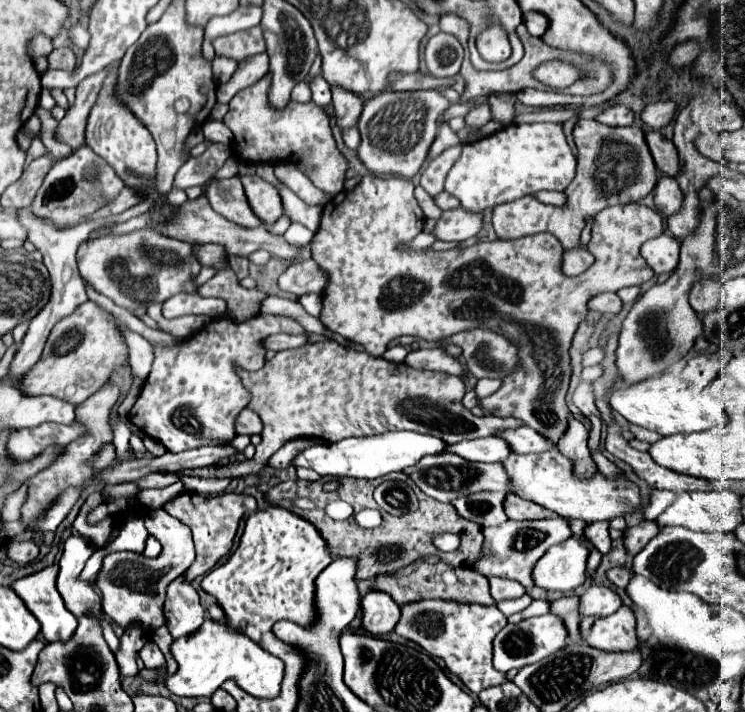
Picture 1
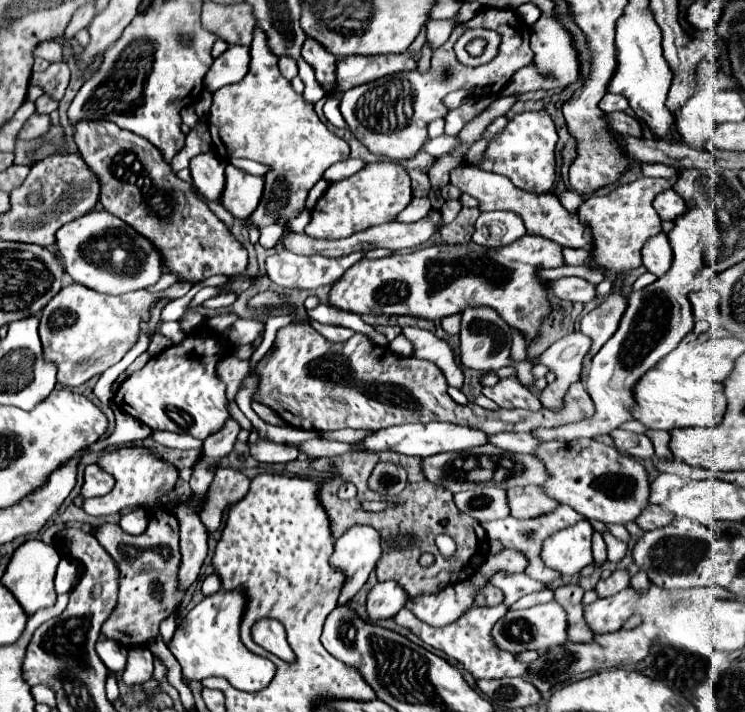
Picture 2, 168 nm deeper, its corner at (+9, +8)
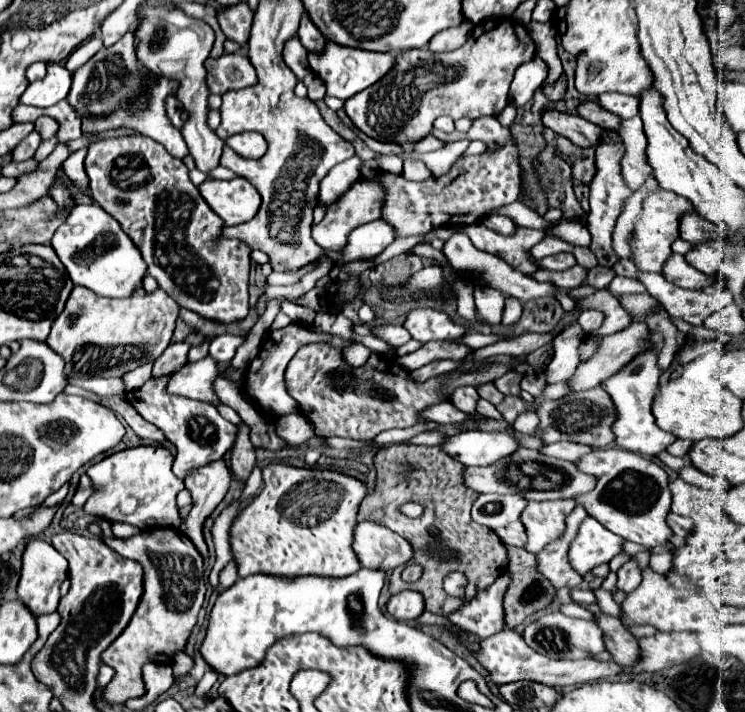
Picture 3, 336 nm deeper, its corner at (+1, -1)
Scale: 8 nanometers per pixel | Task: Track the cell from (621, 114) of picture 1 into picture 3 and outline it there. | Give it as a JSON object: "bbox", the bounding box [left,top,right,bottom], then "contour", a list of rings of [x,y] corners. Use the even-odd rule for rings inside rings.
{"bbox":[599,92,639,118],"contour":[[[615,92],[601,94],[599,104],[605,110],[609,110],[609,112],[621,116],[621,118],[631,118],[639,112],[639,98],[633,98],[633,96],[627,96],[627,94],[615,94]]]}

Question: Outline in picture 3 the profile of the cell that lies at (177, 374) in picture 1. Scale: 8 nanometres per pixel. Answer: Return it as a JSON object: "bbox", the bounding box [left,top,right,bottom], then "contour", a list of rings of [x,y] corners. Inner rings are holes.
{"bbox":[127,376,237,480],"contour":[[[165,376],[151,378],[145,382],[139,390],[129,392],[127,400],[133,404],[133,408],[151,424],[155,424],[165,438],[177,446],[177,456],[173,462],[173,474],[181,480],[187,478],[187,474],[199,466],[205,466],[209,462],[221,460],[235,442],[237,426],[225,420],[213,404],[183,398],[183,396],[171,396],[165,390]]]}

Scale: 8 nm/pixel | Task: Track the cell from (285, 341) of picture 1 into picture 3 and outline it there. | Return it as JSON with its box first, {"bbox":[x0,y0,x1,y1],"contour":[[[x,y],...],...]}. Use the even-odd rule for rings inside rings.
{"bbox":[209,334,243,362],"contour":[[[223,334],[223,336],[215,336],[209,342],[209,356],[215,362],[231,362],[235,348],[243,342],[241,336],[233,336],[233,334]]]}

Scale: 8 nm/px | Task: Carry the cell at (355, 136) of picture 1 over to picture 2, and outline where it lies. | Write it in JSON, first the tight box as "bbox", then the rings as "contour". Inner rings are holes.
{"bbox":[323,97,345,129],"contour":[[[333,97],[333,99],[327,99],[323,111],[325,111],[325,117],[327,117],[327,121],[329,121],[331,125],[335,125],[335,127],[339,127],[339,129],[345,127],[345,121],[343,121],[341,111],[339,111],[339,99],[335,99],[335,97]]]}

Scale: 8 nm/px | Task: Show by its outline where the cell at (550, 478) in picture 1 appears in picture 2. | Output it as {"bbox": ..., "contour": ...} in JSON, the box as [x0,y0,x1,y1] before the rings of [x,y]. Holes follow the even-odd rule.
{"bbox":[533,439,649,525],"contour":[[[575,439],[569,443],[549,441],[541,443],[533,455],[539,457],[547,473],[551,473],[541,485],[543,491],[547,491],[551,499],[573,507],[587,519],[627,525],[633,523],[649,503],[649,483],[643,465],[633,457],[619,453],[615,447],[595,439]]]}

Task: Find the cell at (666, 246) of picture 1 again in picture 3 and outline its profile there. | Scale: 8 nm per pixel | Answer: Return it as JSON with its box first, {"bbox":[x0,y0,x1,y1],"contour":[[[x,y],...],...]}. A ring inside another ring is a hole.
{"bbox":[663,254,727,290],"contour":[[[673,254],[665,268],[663,268],[663,276],[673,282],[675,286],[687,288],[687,290],[709,290],[709,288],[725,288],[727,286],[727,278],[723,278],[721,274],[717,276],[705,276],[699,270],[695,270],[693,266],[689,266],[685,262],[683,256]]]}

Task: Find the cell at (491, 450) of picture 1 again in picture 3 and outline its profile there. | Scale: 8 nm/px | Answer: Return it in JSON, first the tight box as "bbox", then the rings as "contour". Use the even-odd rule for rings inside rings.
{"bbox":[541,442,593,462],"contour":[[[555,442],[555,444],[547,444],[541,448],[543,454],[553,456],[553,458],[561,458],[561,460],[571,460],[577,462],[583,454],[589,454],[593,448],[591,446],[583,446],[577,442]]]}

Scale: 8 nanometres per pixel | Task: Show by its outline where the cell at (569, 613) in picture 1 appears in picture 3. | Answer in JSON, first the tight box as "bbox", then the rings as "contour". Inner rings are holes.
{"bbox":[595,614,639,668],"contour":[[[601,614],[595,620],[605,634],[607,650],[613,654],[613,660],[625,668],[633,668],[639,662],[639,640],[623,626],[619,618]]]}

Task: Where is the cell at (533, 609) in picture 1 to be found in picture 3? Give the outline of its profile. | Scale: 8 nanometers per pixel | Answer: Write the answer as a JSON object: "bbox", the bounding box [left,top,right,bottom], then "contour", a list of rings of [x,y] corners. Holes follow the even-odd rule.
{"bbox":[561,602,593,620],"contour":[[[575,602],[561,606],[561,612],[563,612],[563,614],[567,614],[567,616],[573,616],[573,618],[585,618],[585,620],[593,620],[593,614],[591,614],[587,608],[583,608],[583,606],[575,604]]]}

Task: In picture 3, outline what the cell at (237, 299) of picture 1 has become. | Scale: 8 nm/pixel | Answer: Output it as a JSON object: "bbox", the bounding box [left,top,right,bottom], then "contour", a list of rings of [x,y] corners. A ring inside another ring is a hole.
{"bbox":[47,286,179,378],"contour":[[[75,286],[65,304],[65,310],[55,318],[53,328],[49,332],[47,344],[65,360],[65,374],[71,378],[109,378],[123,376],[147,362],[155,362],[163,350],[169,346],[175,322],[179,314],[179,304],[165,294],[165,290],[157,288],[153,292],[145,292],[139,288],[131,298],[103,298],[95,292]]]}

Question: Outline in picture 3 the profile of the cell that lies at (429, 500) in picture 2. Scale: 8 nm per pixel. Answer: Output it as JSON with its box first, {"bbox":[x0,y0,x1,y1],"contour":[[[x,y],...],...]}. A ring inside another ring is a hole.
{"bbox":[359,444,509,614],"contour":[[[393,444],[389,448],[381,448],[375,454],[375,468],[377,468],[377,486],[375,490],[363,500],[359,518],[375,518],[383,522],[397,534],[401,534],[415,550],[413,564],[423,566],[423,576],[417,584],[405,584],[401,580],[401,572],[405,566],[397,566],[389,580],[389,592],[399,594],[401,590],[417,590],[425,598],[425,608],[433,614],[453,614],[459,606],[473,600],[477,592],[485,590],[505,572],[509,564],[507,548],[501,538],[485,526],[479,526],[473,518],[469,520],[471,506],[479,494],[467,490],[463,486],[463,470],[465,466],[449,458],[447,452],[439,450],[439,446],[417,446],[417,444]],[[401,464],[411,464],[413,472],[403,470]],[[407,502],[423,502],[427,506],[425,514],[419,518],[407,518],[399,508]],[[447,572],[463,572],[469,580],[465,588],[465,598],[449,598],[441,586],[441,580]]]}

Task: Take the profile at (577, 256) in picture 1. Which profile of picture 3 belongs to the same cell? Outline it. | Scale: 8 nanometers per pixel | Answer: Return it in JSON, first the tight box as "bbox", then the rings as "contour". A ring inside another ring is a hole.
{"bbox":[531,266,587,288],"contour":[[[573,266],[573,268],[563,270],[563,272],[537,270],[531,274],[531,278],[539,280],[539,282],[553,282],[559,288],[579,288],[587,278],[587,270],[583,266]]]}

